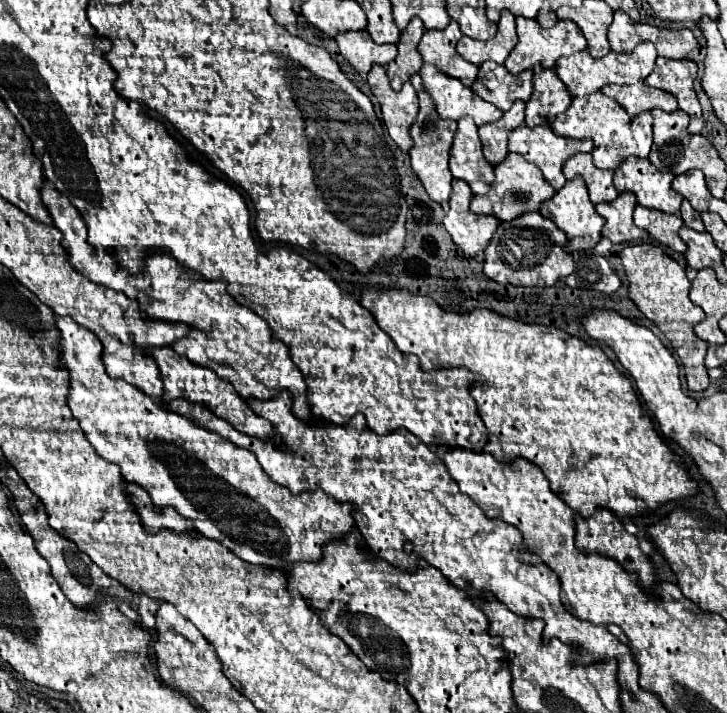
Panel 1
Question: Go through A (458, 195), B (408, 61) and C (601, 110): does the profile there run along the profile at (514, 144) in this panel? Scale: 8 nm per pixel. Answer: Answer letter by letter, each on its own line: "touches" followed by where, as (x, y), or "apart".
A: apart
B: apart
C: touches (570, 137)

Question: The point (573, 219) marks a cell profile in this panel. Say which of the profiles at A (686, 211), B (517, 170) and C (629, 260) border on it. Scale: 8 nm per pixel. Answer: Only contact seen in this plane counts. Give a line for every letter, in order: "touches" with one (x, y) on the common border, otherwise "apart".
A: apart
B: touches (545, 200)
C: apart

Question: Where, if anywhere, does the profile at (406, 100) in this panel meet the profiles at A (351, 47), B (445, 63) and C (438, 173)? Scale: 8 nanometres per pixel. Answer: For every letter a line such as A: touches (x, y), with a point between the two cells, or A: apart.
A: touches (374, 65)
B: apart
C: touches (413, 122)

